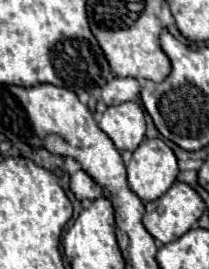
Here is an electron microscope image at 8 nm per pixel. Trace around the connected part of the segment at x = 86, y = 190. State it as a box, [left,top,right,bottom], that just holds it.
[70,171,102,199]

